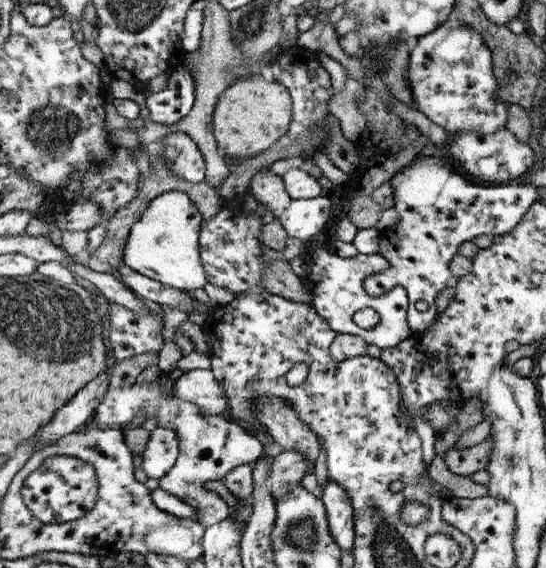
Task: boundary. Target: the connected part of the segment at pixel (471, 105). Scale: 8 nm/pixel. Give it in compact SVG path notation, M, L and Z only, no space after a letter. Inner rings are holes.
M453 17L436 31L424 34L417 39L417 45L409 56L407 82L411 89L411 96L415 109L424 113L436 125L443 127L450 134L492 134L504 128L508 119L509 104L499 99L503 81L494 74L495 53L487 47L487 41L474 27Z

